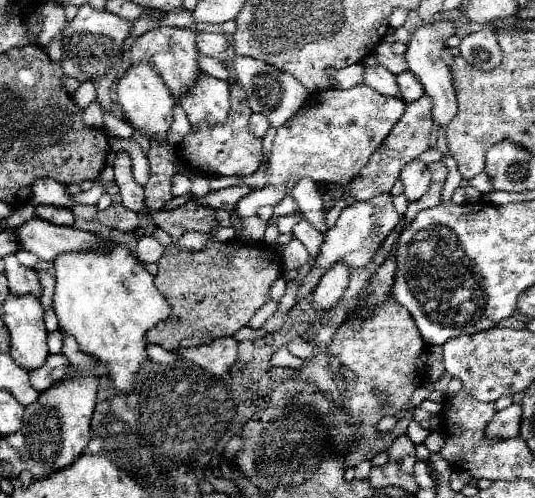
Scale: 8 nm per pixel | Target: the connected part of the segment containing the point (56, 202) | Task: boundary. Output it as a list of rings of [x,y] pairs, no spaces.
[[[38,179],[32,187],[32,205],[54,205],[54,207],[72,207],[70,193],[66,185],[54,179]]]

